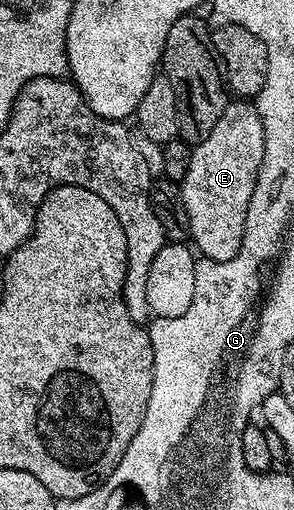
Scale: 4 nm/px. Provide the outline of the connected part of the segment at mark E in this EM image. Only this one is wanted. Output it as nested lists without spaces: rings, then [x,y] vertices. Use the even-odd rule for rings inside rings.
[[[244,98],[233,99],[222,110],[222,118],[218,118],[214,130],[192,148],[190,170],[186,170],[186,178],[178,184],[189,218],[190,240],[203,259],[226,262],[238,254],[246,210],[263,161],[264,131],[255,103]]]

